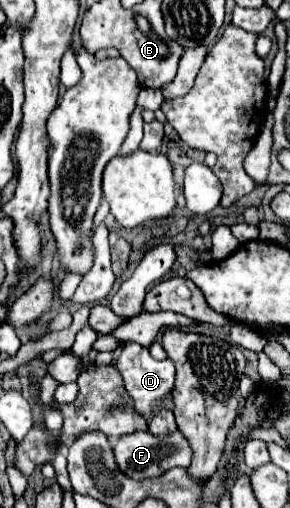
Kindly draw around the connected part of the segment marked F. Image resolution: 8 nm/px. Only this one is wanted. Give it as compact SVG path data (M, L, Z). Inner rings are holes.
M139 431L139 433L131 433L131 435L123 435L117 445L113 447L115 451L115 459L119 469L129 475L131 479L147 479L147 477L157 477L163 475L165 471L173 469L173 467L189 467L191 465L191 445L185 439L183 433L171 433L167 437L155 437L147 431Z

